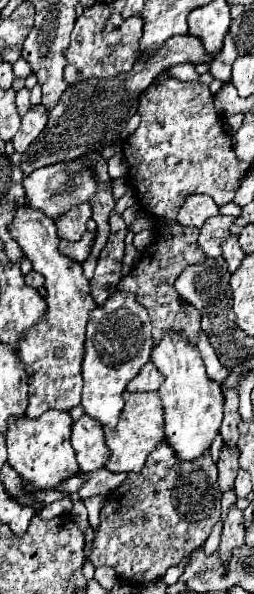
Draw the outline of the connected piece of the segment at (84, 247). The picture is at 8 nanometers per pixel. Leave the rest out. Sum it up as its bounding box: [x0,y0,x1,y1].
[60,231,96,263]

